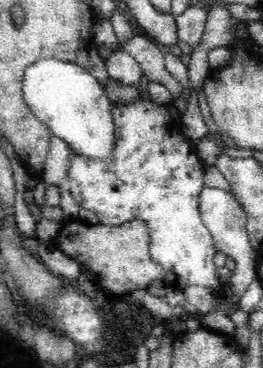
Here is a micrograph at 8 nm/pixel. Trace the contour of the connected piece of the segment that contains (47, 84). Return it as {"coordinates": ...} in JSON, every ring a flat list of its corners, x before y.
{"coordinates":[[50,58,38,60,36,64,28,66,28,70,24,72,22,90,24,90,24,100,32,108,36,118,40,122,44,122,54,136,62,138,70,146,70,152,82,154,86,158,108,158,112,154,114,118,112,118,112,110,110,110,110,98,106,96,102,84,98,84,98,80,92,78,82,66,78,66,74,62,54,60,54,58,52,60]]}

